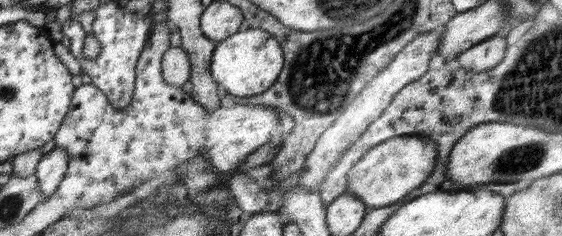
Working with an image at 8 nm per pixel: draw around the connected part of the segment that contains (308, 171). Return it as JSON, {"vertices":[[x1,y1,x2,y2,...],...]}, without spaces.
{"vertices":[[445,25,439,26,431,32,421,34,420,37,412,41,378,74,377,82,373,82,373,86,369,86,369,90,365,90,365,94,361,94,361,98,357,98,357,102,353,102,353,106,349,106,349,110,345,110,345,114,341,114,341,118,336,120,331,128,320,137,320,140,316,142,315,148,305,160,301,176,299,176,298,184,300,186,317,191,320,188,320,184,327,177,327,173,336,165,340,157,363,132,367,131,367,127,384,111,383,108,389,106,394,94,412,80,421,78,428,71,429,60,438,55,439,41,441,41,443,31,445,31]]}

